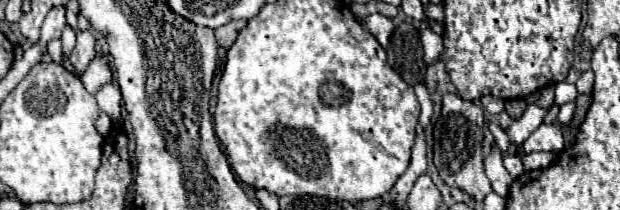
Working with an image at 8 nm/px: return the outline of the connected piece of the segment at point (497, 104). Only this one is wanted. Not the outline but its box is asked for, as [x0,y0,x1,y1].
[480,96,505,114]

